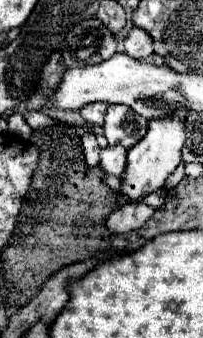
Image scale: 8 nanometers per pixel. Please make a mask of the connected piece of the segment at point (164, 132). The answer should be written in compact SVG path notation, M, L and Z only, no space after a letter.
M175 114L149 120L147 134L129 150L129 156L127 156L127 170L121 176L121 182L123 182L121 194L125 196L125 200L133 200L133 202L141 200L145 194L163 186L165 178L181 162L181 148L183 148L185 138L187 138L185 136L185 122L179 120Z

